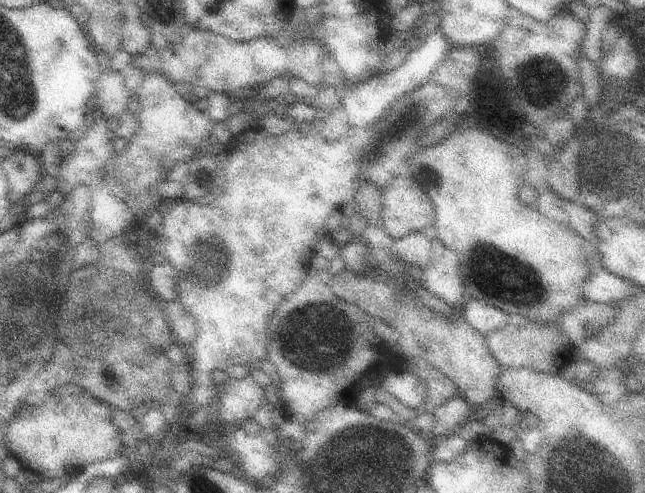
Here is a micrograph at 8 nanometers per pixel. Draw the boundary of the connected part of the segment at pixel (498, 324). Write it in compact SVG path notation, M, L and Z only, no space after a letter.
M467 298L465 306L463 306L463 316L465 320L479 330L483 336L491 334L497 328L505 328L505 324L509 324L509 314L505 314L501 308L491 306L483 300L475 300L475 298Z

